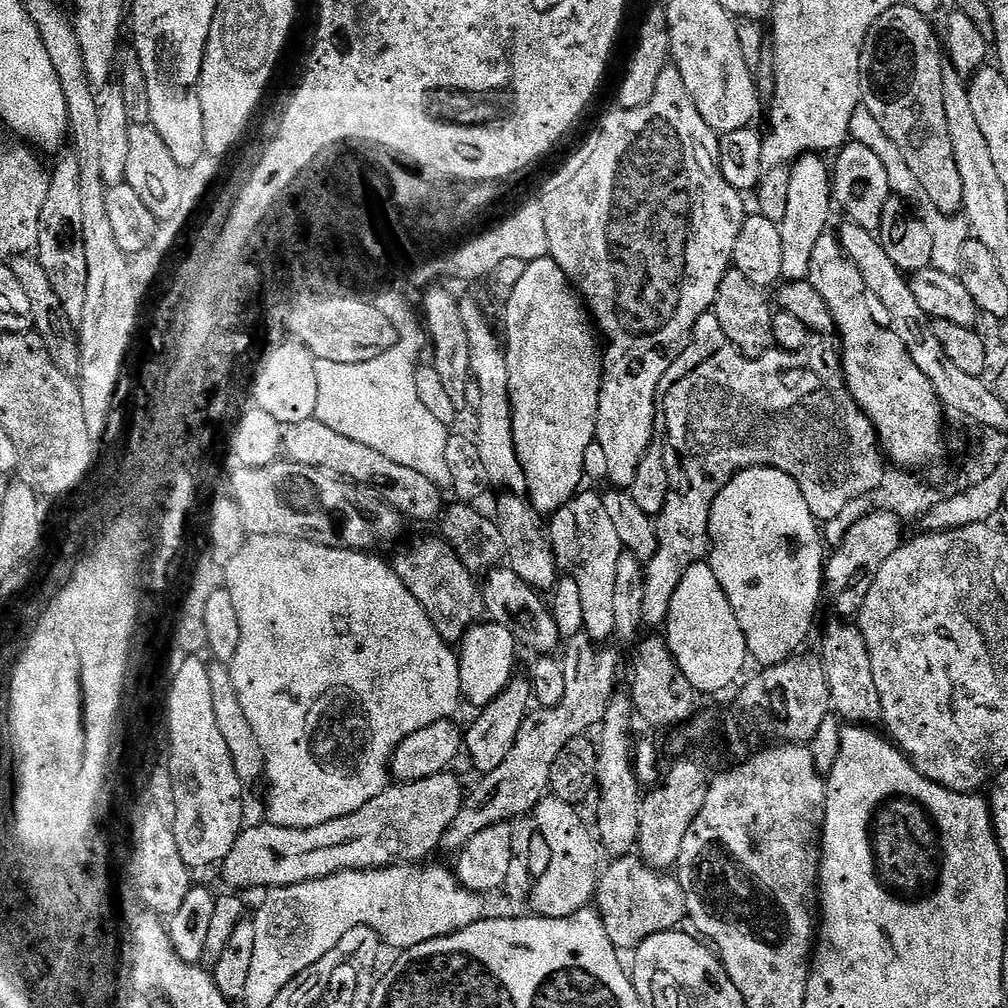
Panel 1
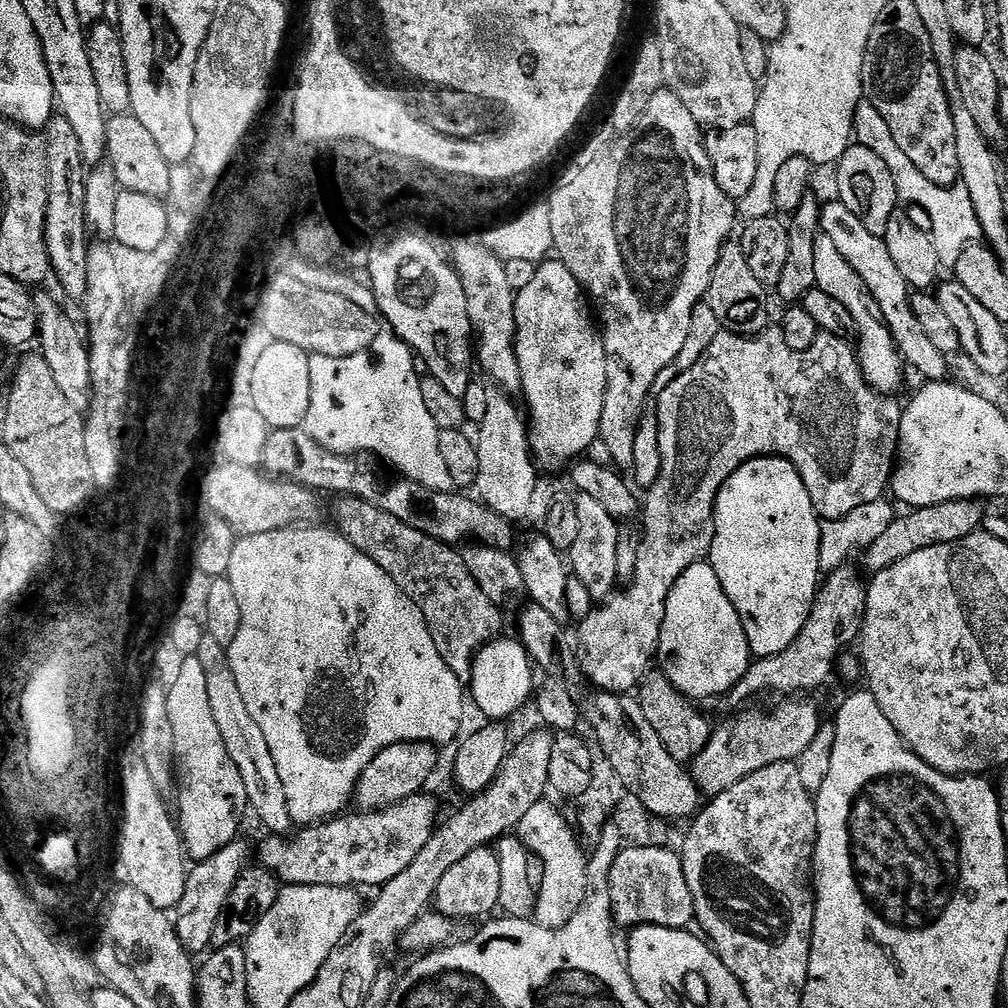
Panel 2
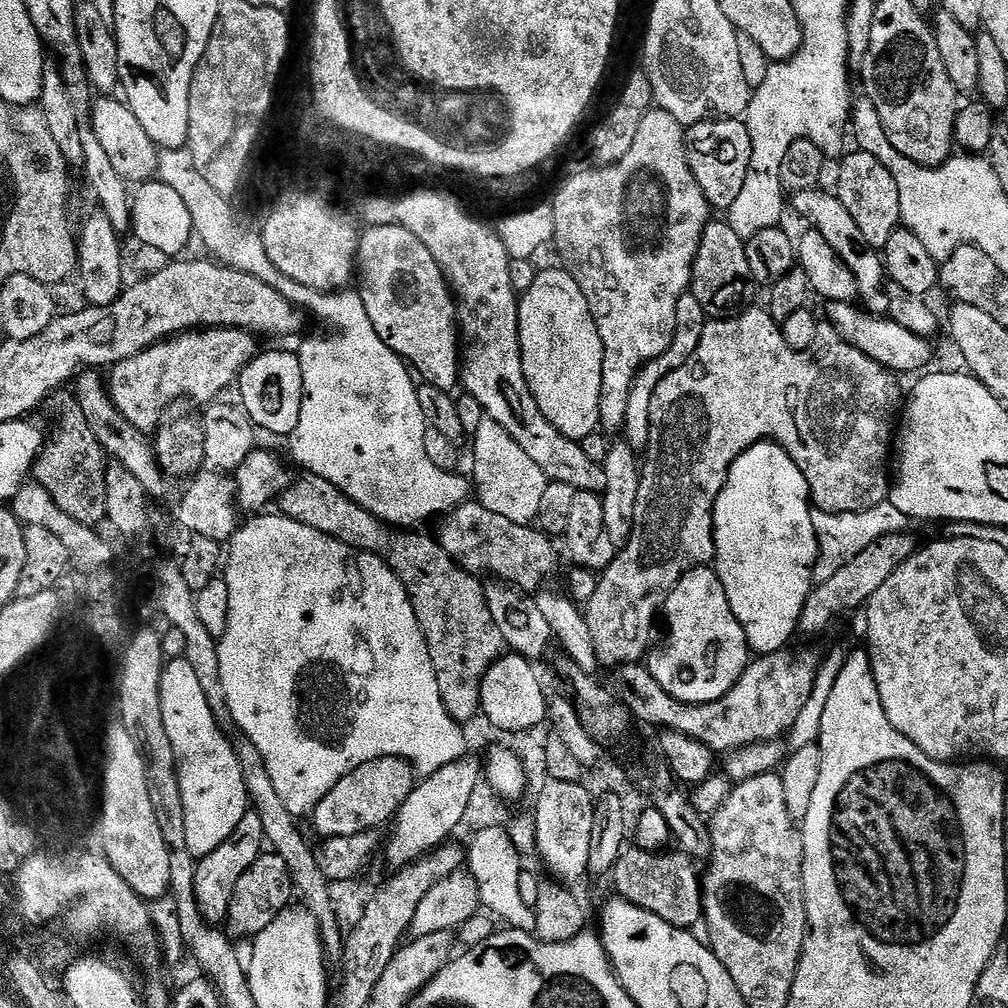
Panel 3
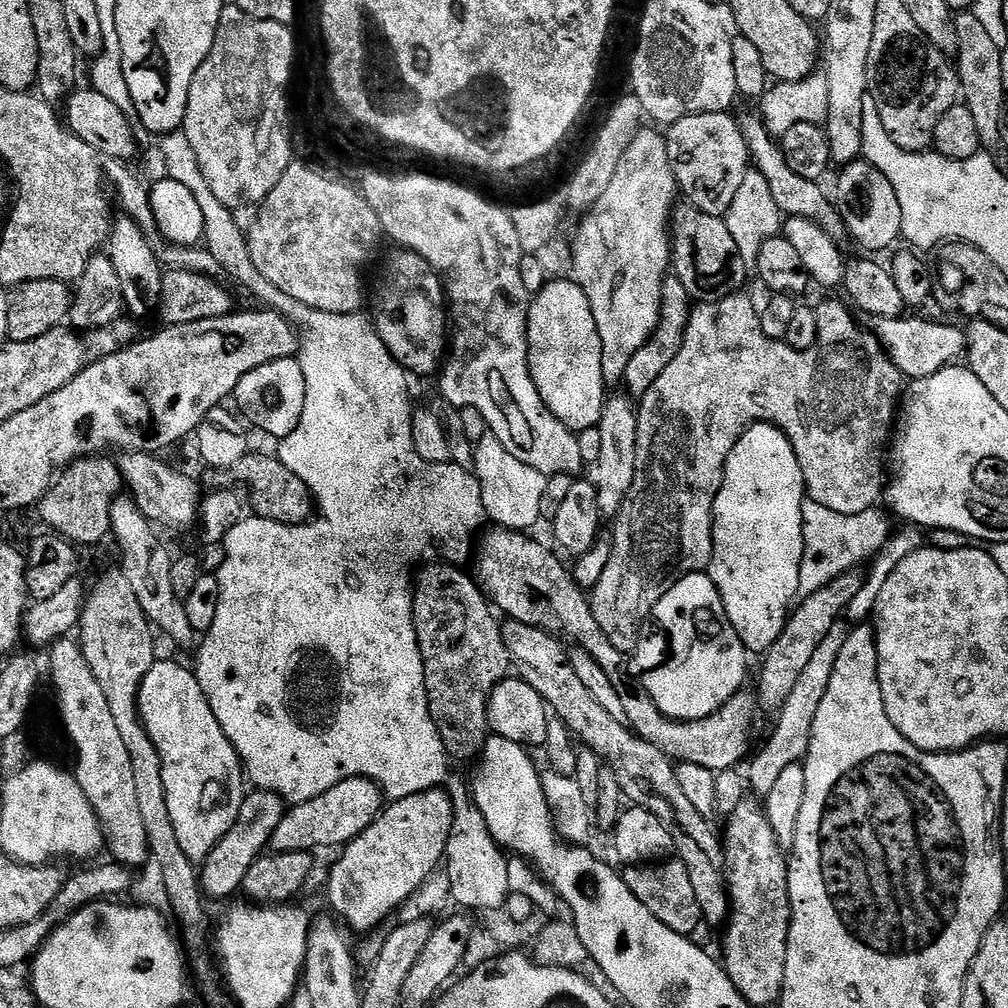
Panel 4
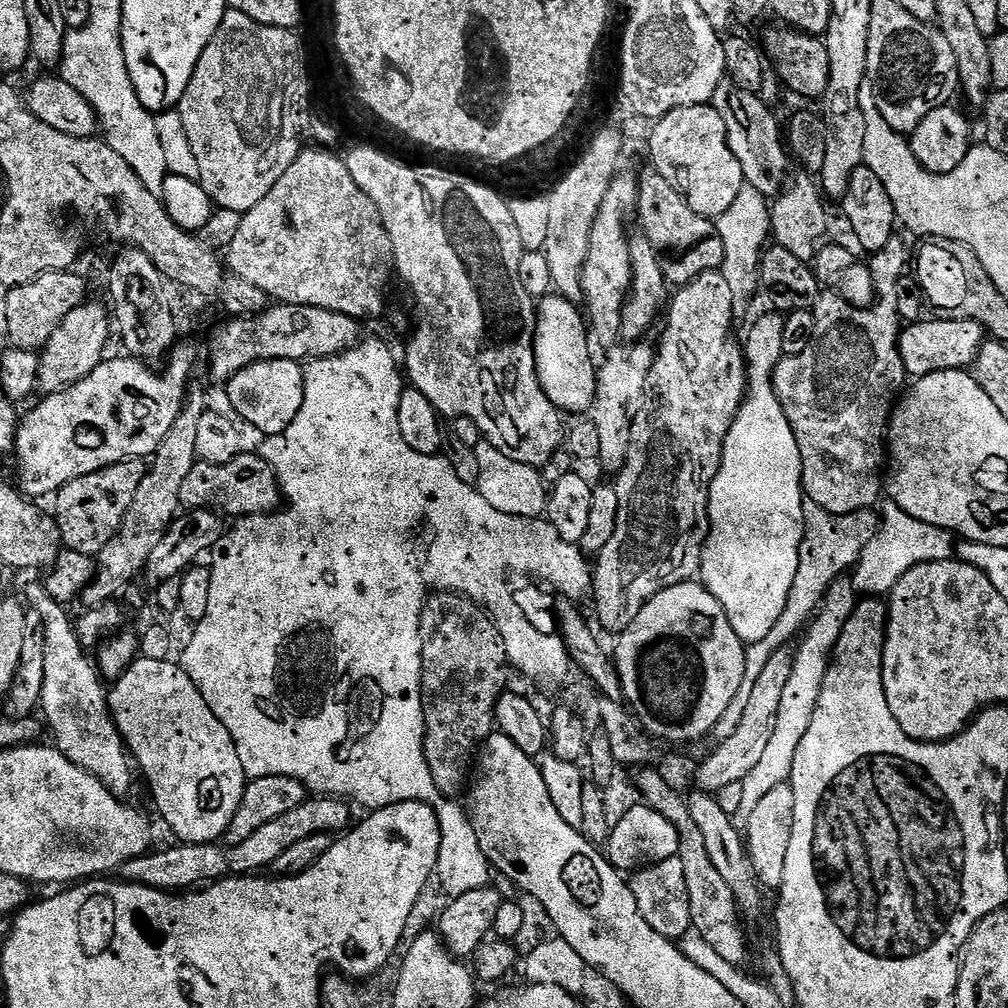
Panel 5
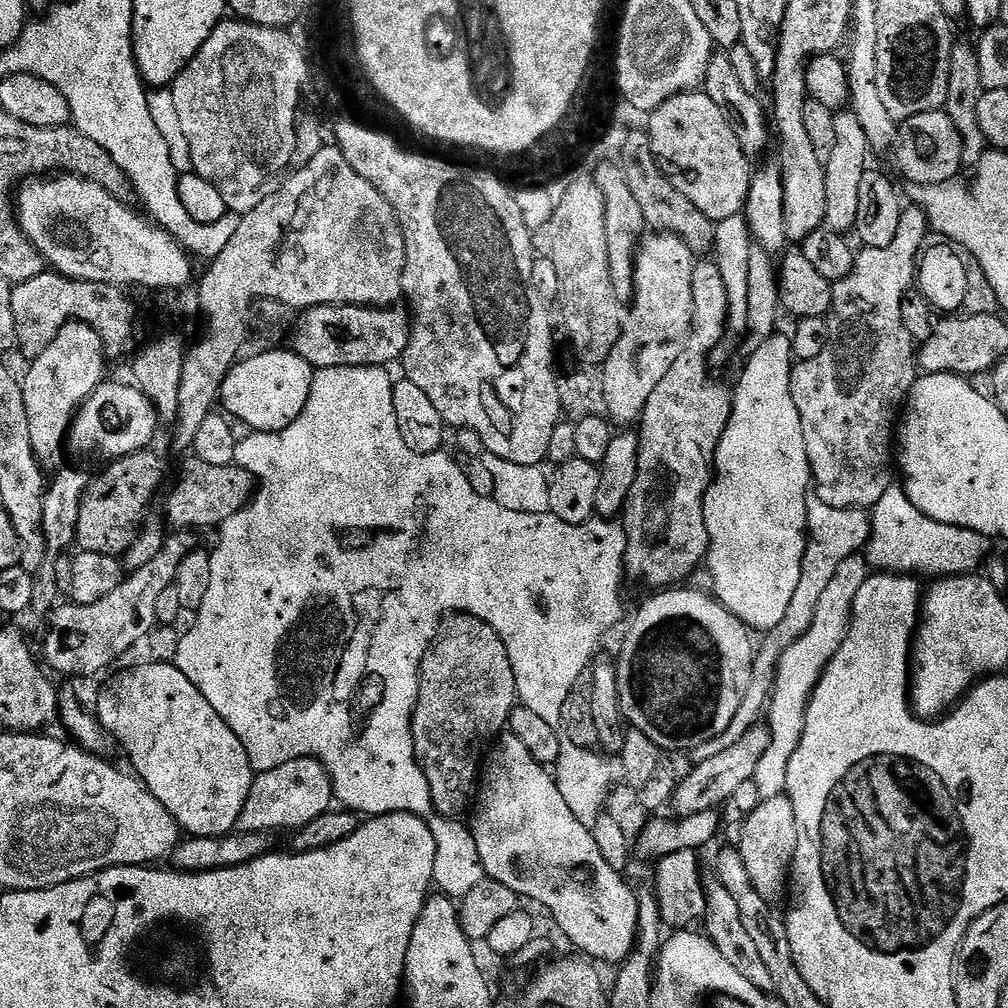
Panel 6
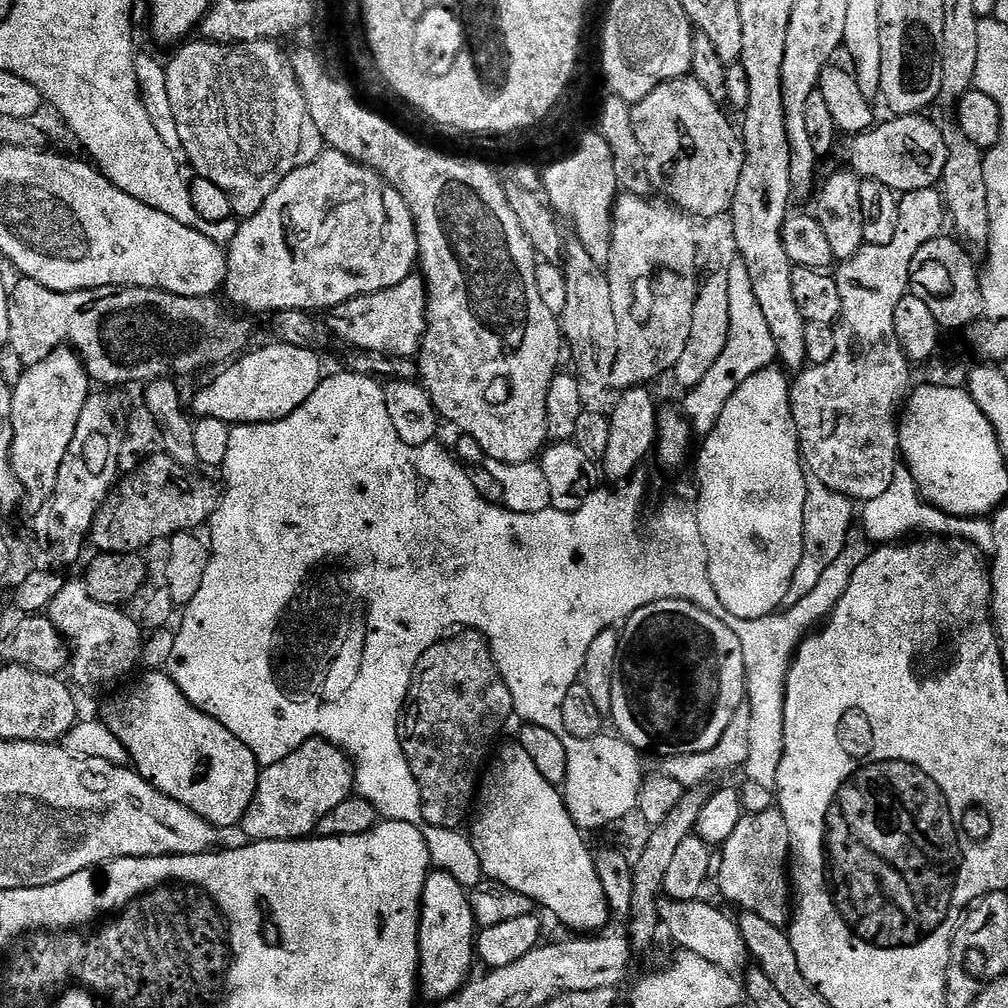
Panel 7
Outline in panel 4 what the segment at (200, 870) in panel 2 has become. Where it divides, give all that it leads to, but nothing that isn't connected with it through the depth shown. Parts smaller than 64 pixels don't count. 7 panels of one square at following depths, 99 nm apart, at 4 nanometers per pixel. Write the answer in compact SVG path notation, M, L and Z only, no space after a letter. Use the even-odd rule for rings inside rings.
M252 790L245 795L242 810L238 810L238 818L234 826L214 846L208 859L202 864L202 889L205 897L213 896L216 900L224 900L227 896L239 893L244 886L244 879L254 866L259 856L265 855L271 845L274 830L278 830L278 822L282 822L286 811L286 801L277 792Z

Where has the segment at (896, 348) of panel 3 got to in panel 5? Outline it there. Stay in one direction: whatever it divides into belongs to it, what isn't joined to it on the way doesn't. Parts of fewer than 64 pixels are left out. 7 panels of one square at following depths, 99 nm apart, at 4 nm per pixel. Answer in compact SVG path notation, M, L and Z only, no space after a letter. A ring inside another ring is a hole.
M921 318L915 322L909 323L900 334L900 353L904 363L905 373L909 377L919 378L938 374L946 370L968 370L976 363L976 356L980 352L986 339L986 330L977 320L966 320L963 318L940 318L944 320L928 320Z

